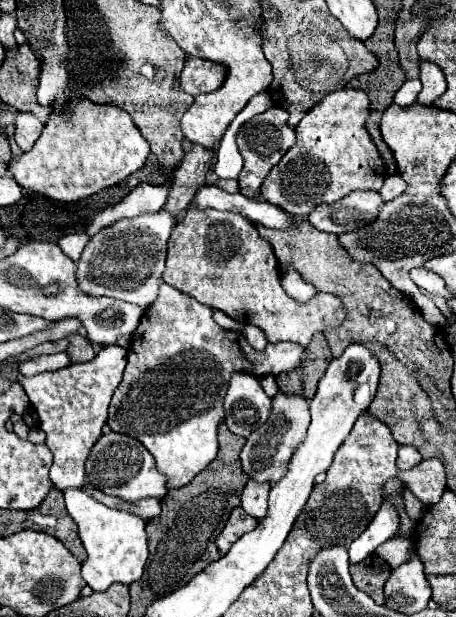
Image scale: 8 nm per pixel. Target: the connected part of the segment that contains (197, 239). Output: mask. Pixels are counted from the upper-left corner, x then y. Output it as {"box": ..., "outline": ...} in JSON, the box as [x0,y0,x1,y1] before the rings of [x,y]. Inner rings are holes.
{"box":[162,211,346,347],"outline":[[[188,211],[172,229],[166,271],[162,279],[200,303],[224,311],[228,317],[264,331],[270,343],[292,341],[306,347],[316,331],[338,327],[346,317],[339,297],[319,292],[308,303],[296,303],[282,291],[278,259],[256,227],[242,215],[228,211]]]}

